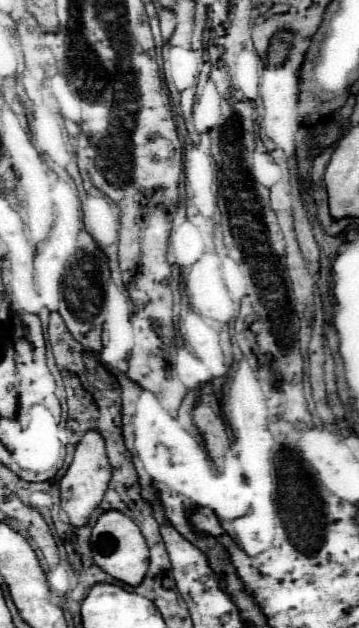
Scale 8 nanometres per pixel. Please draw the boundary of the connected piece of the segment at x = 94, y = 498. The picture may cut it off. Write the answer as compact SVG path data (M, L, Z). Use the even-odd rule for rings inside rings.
M89 430L83 434L81 442L77 444L73 462L67 470L67 474L61 478L61 508L67 512L73 526L85 526L91 512L101 504L103 494L107 490L107 484L111 480L111 464L105 450L105 438L97 430Z

